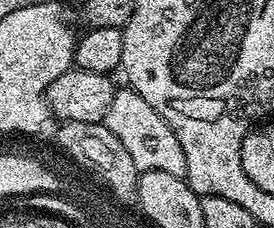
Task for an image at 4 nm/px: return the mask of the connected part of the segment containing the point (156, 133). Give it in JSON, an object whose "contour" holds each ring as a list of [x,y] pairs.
{"contour":[[[127,86],[117,87],[114,100],[110,102],[110,110],[105,114],[102,123],[110,130],[110,134],[118,137],[118,142],[126,146],[130,158],[134,158],[140,172],[163,170],[166,174],[186,177],[186,154],[182,154],[182,146],[178,146],[178,138],[174,138],[174,130],[162,117],[142,98]]]}

